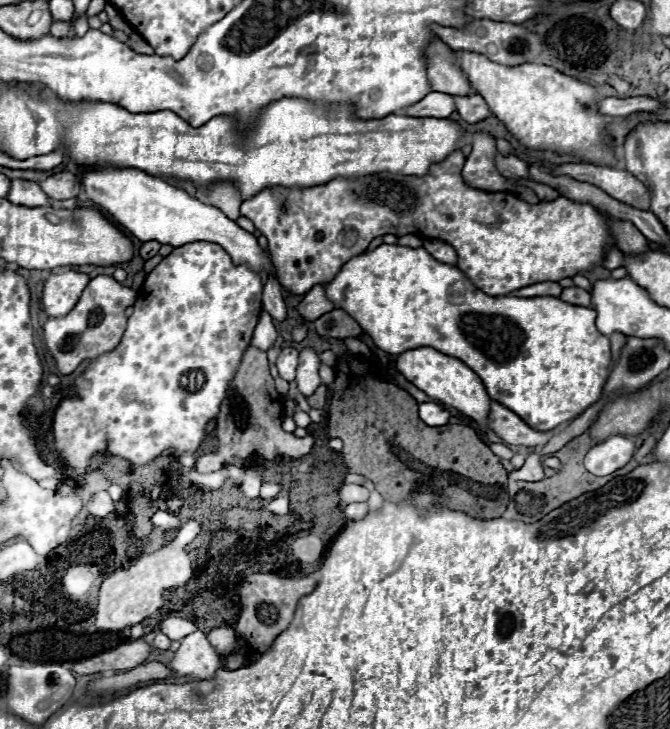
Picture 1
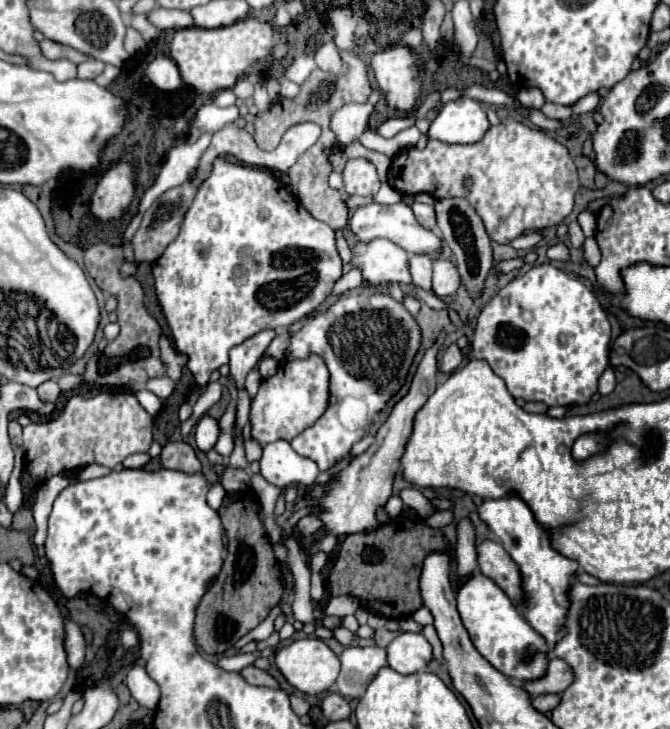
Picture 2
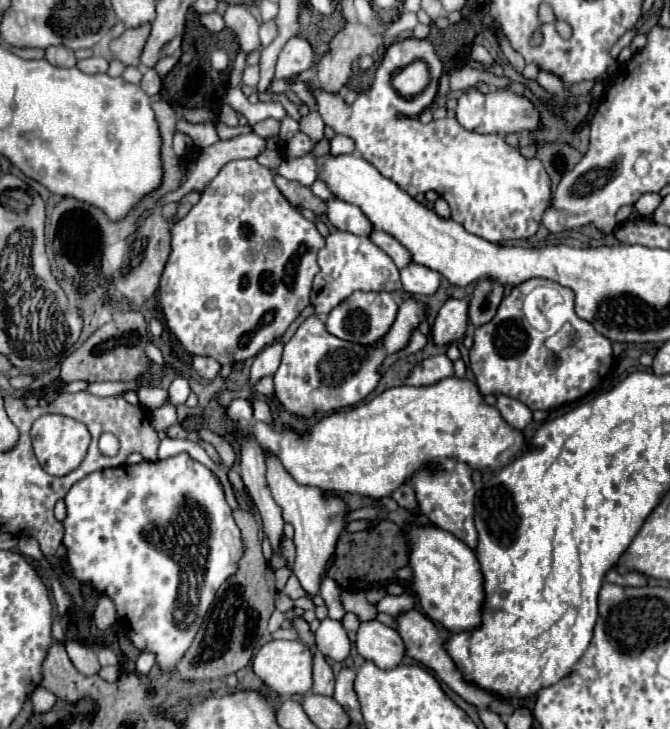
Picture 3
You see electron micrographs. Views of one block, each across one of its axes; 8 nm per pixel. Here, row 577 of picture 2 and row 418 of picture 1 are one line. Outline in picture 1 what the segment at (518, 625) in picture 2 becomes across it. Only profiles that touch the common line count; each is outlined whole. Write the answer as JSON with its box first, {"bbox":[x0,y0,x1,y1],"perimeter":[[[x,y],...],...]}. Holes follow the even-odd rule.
{"bbox":[396,346,490,426],"perimeter":[[[420,346],[420,348],[412,348],[412,350],[398,354],[396,368],[406,376],[408,382],[412,382],[426,396],[448,404],[448,406],[464,412],[476,424],[486,426],[486,418],[488,418],[488,410],[490,410],[490,398],[486,394],[482,380],[462,360],[446,356],[446,354],[442,354],[434,348],[428,348],[428,346]]]}

